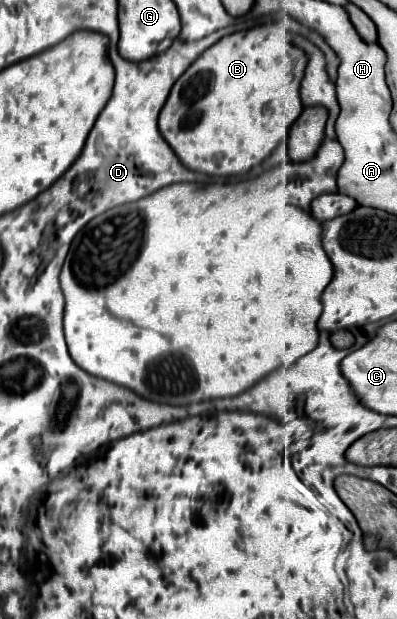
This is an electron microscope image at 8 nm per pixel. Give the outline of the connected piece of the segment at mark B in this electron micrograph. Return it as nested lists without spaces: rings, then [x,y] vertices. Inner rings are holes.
[[[277,24],[233,32],[205,50],[173,84],[159,114],[159,132],[187,168],[209,176],[243,174],[263,162],[281,144],[287,128],[301,114],[303,104],[299,90],[305,66],[307,54],[291,44]]]

